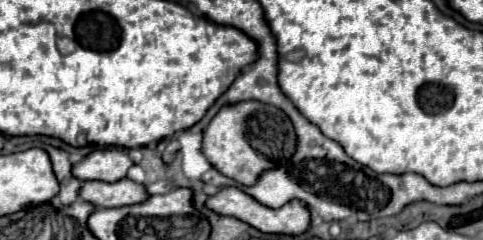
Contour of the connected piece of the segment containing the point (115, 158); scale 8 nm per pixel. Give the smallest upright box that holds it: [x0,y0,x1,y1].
[72,149,132,183]

